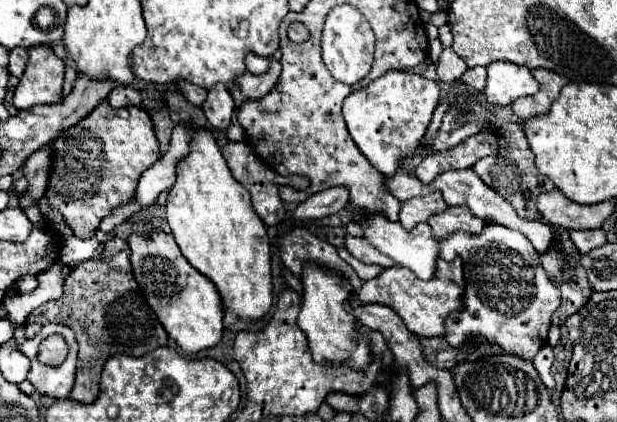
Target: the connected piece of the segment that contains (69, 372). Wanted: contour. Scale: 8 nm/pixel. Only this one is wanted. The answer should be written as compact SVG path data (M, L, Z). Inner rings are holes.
M45 324L41 332L35 338L27 338L19 350L29 356L31 360L31 372L29 372L29 382L35 386L37 392L53 396L53 398L67 398L73 382L75 382L75 364L77 364L77 340L75 332L69 326L63 324ZM49 334L61 334L67 344L69 344L69 354L61 366L47 366L37 360L37 346L39 342L49 336Z

